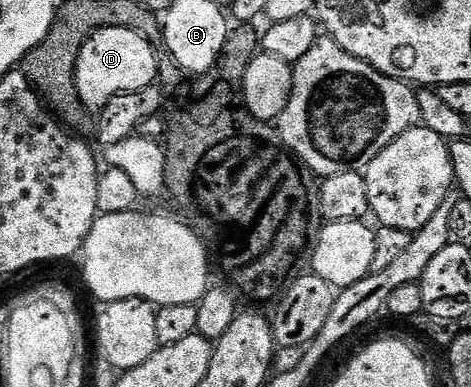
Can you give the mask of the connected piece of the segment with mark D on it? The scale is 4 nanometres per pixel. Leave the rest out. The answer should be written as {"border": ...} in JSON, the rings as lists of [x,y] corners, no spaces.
{"border":[[[126,28],[95,30],[86,40],[76,61],[76,87],[82,104],[93,112],[104,109],[105,104],[119,94],[137,93],[153,85],[156,79],[157,47],[142,36]]]}

